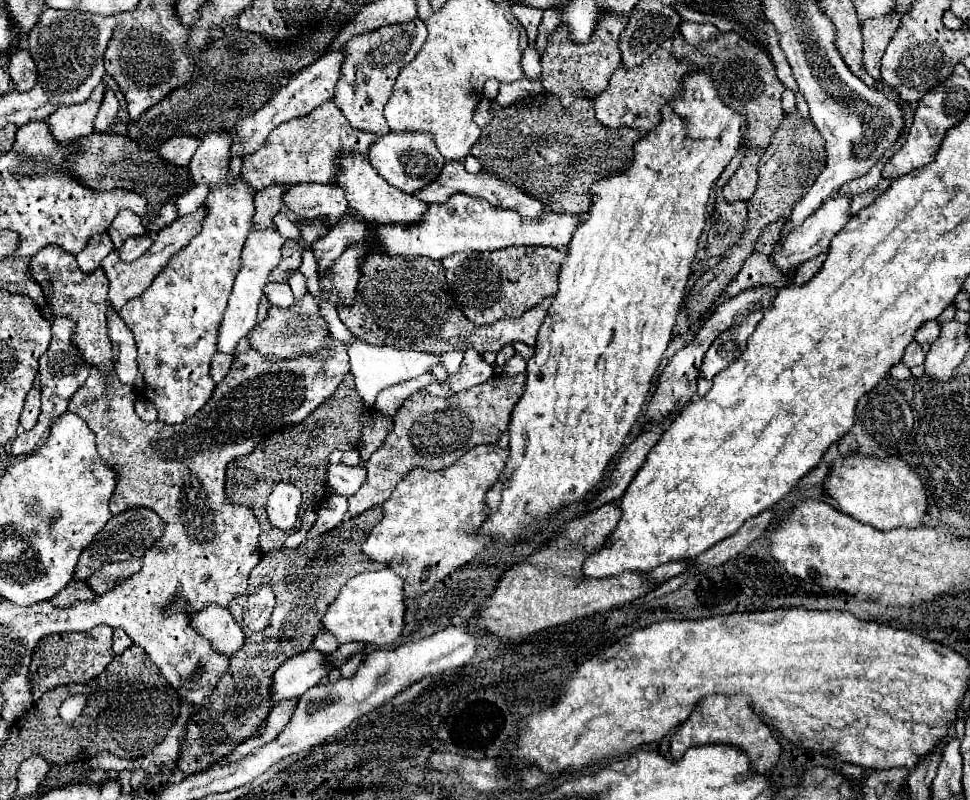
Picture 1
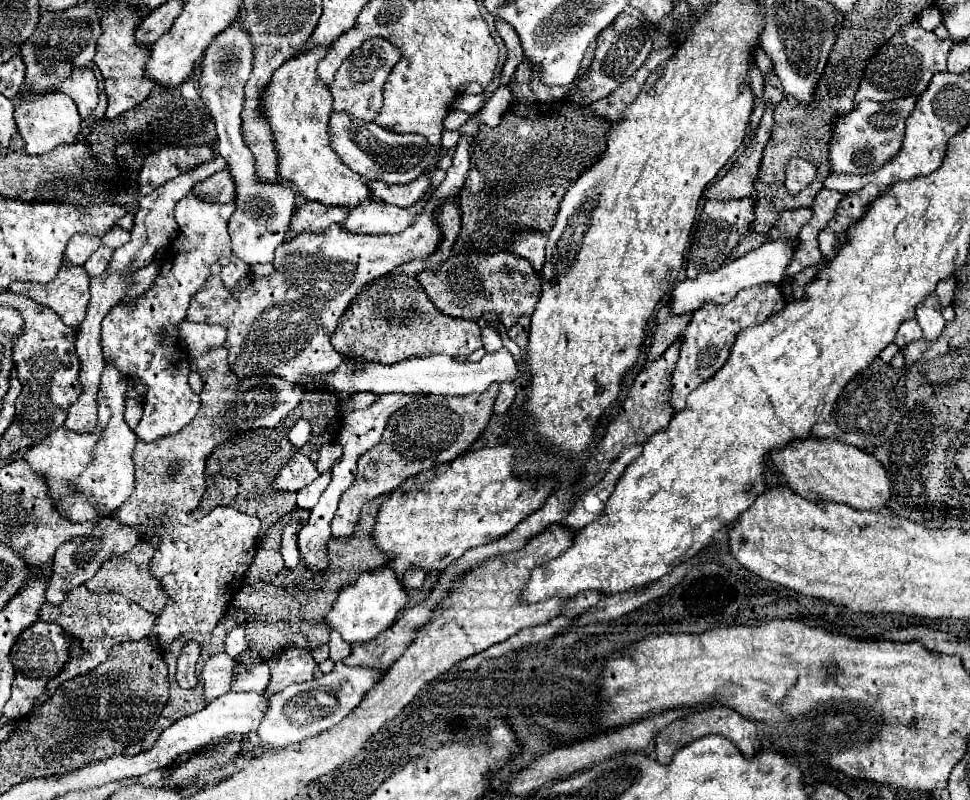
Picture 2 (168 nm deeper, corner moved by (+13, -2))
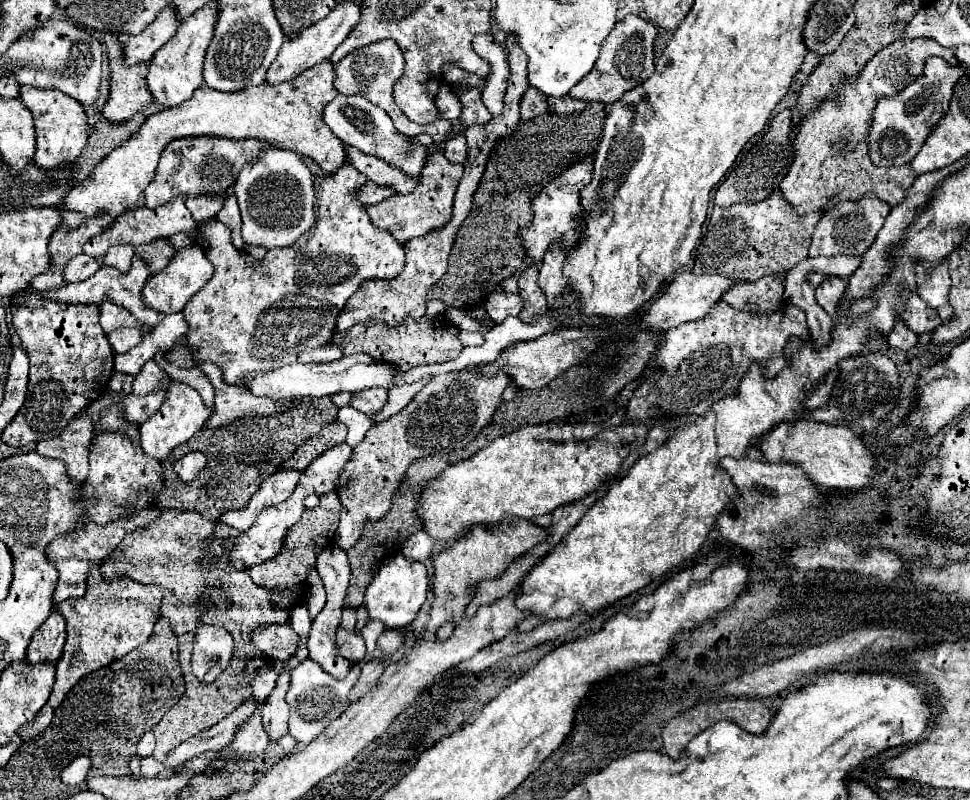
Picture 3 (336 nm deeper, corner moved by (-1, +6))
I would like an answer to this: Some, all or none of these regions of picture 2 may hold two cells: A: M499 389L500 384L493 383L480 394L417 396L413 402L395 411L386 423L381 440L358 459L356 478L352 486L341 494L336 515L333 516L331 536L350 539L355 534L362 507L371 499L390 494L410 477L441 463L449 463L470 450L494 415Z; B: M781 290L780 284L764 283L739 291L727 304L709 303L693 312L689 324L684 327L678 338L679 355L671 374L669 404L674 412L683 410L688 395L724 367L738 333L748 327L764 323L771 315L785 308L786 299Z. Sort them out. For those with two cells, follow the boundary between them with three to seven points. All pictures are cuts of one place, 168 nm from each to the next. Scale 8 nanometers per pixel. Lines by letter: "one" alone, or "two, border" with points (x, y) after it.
A: one
B: one

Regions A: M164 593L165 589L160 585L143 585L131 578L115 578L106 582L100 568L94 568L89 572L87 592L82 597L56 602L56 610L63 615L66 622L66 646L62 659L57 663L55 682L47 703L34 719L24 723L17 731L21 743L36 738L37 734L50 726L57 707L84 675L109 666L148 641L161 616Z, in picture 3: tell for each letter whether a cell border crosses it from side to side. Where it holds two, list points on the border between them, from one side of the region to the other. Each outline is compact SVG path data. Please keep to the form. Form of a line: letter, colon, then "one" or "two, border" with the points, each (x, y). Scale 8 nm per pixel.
A: one

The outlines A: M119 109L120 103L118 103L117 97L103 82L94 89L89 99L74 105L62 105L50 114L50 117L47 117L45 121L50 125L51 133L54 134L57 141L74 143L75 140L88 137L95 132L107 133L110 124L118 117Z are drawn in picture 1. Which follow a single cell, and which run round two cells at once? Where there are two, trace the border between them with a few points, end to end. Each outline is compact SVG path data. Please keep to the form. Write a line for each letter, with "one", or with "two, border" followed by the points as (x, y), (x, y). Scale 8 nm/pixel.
A: two, border (108, 87), (104, 91), (101, 104), (93, 120), (95, 131)

